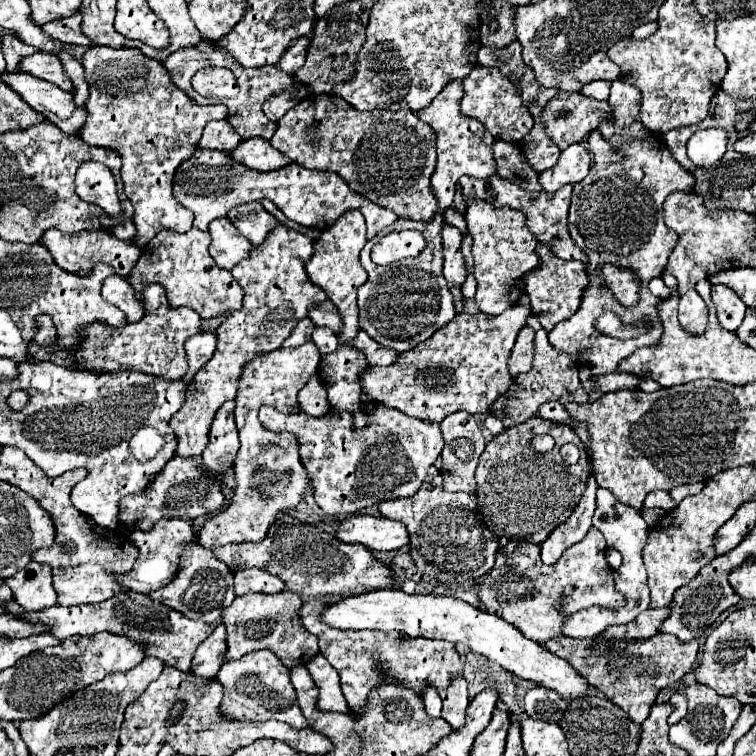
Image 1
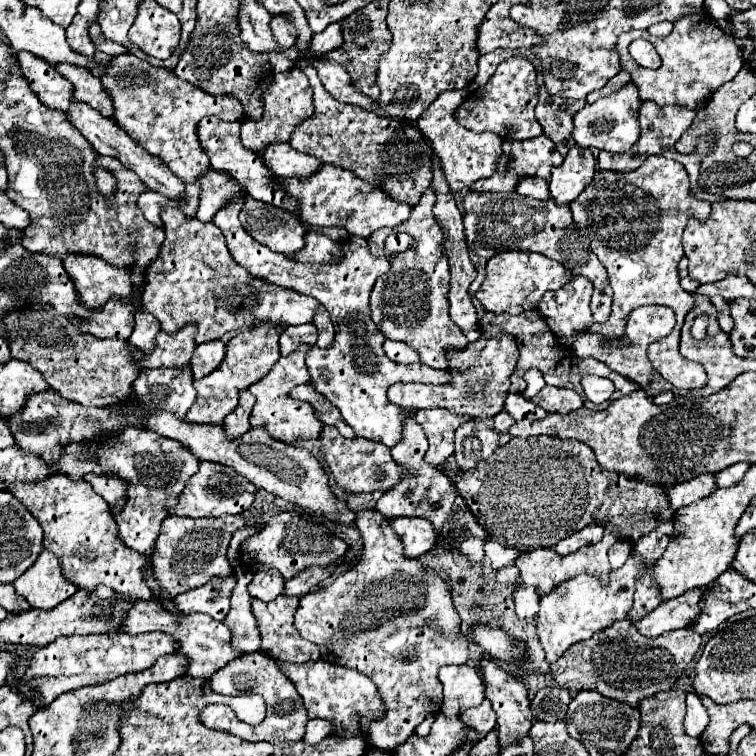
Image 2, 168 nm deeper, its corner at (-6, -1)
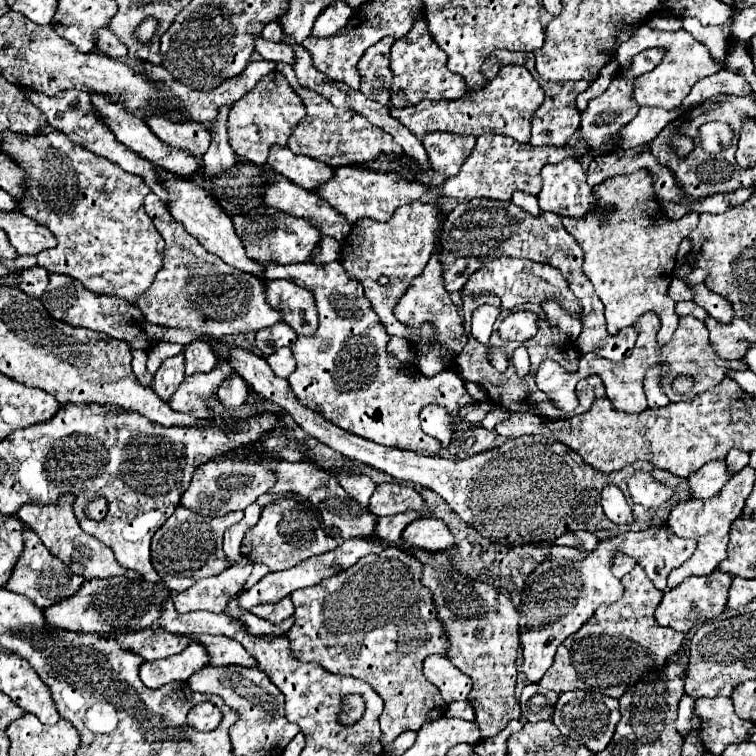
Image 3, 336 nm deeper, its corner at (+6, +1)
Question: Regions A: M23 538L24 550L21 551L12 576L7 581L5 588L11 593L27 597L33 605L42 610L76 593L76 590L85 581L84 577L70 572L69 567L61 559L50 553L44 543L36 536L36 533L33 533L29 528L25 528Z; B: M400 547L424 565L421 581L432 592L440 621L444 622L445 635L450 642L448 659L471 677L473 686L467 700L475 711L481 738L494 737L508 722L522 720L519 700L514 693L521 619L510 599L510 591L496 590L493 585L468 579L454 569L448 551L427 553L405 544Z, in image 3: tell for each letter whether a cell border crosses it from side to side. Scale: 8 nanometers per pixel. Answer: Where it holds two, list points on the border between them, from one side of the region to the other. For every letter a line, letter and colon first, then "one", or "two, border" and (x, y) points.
A: one
B: one

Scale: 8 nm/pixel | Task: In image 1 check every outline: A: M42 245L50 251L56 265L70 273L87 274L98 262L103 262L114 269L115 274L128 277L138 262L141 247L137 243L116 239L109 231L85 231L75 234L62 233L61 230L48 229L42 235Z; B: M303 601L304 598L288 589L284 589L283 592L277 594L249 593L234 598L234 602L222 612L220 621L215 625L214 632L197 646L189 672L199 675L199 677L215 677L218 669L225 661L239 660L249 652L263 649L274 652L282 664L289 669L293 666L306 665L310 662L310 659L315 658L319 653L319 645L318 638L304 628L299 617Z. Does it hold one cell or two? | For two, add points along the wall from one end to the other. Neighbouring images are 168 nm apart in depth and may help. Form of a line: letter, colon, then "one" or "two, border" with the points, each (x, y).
A: one
B: two, border (220, 619), (225, 628), (225, 649), (222, 655), (224, 661)

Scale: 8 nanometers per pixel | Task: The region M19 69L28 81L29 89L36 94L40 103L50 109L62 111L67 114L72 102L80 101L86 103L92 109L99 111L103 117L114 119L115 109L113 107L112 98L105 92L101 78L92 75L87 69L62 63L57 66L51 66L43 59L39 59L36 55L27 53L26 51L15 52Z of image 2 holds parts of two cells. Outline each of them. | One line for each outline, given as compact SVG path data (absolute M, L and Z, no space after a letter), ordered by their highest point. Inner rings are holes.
M26 51L15 52L19 69L28 81L29 89L40 103L67 114L72 102L77 102L73 86L43 59Z
M62 63L53 68L72 84L77 101L86 103L107 119L114 119L115 109L112 98L109 98L109 94L105 92L101 78L92 75L87 69L69 63Z

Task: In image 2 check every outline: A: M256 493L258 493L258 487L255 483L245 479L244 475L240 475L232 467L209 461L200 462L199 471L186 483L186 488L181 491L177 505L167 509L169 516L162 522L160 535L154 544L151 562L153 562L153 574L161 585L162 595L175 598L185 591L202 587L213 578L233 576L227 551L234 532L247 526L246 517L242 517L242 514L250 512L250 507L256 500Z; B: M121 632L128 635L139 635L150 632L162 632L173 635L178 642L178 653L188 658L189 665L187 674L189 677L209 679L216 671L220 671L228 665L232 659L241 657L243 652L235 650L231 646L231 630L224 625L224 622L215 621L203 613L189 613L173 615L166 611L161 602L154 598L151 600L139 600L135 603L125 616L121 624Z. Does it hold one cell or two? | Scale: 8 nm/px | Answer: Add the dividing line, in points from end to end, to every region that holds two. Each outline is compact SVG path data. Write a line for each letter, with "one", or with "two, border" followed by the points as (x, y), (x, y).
A: two, border (241, 514), (226, 513), (215, 517), (169, 515)
B: one

